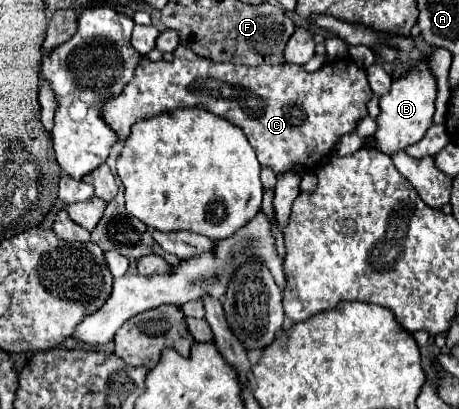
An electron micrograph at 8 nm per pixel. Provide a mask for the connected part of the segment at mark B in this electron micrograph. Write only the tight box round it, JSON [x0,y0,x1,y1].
[364,58,436,156]

